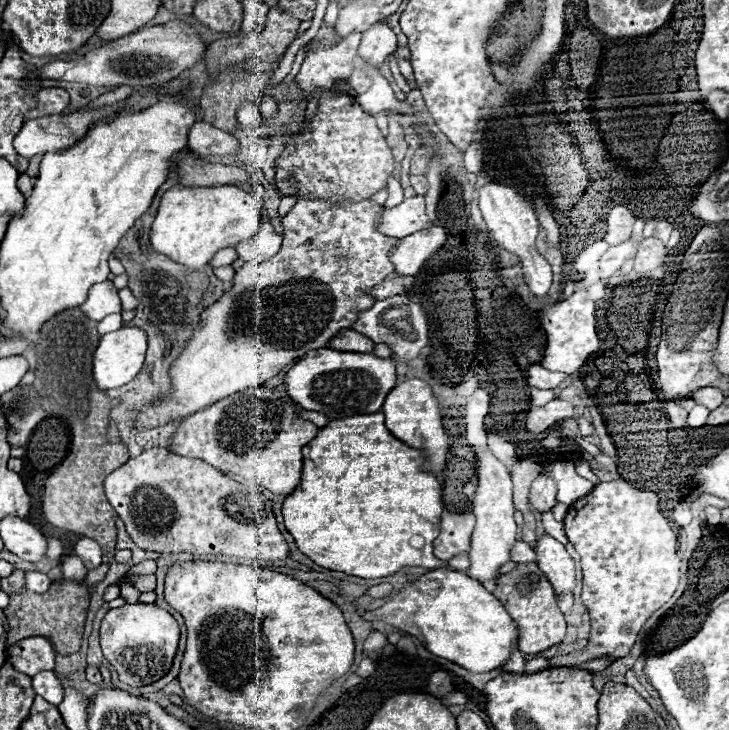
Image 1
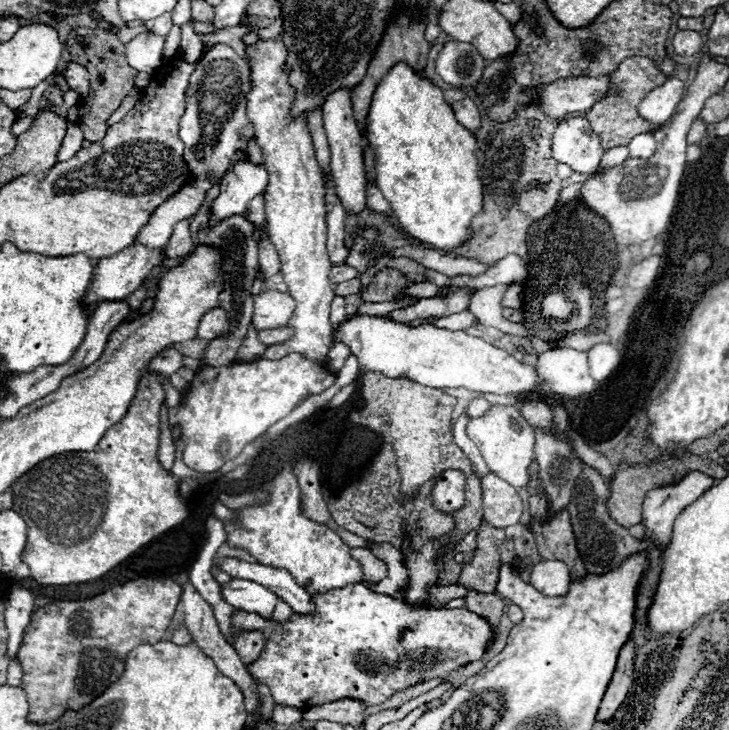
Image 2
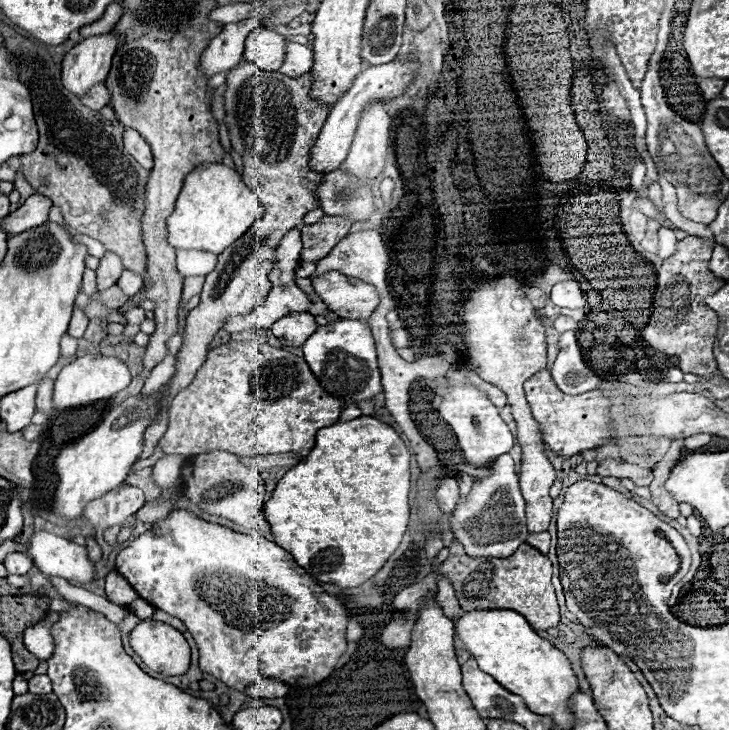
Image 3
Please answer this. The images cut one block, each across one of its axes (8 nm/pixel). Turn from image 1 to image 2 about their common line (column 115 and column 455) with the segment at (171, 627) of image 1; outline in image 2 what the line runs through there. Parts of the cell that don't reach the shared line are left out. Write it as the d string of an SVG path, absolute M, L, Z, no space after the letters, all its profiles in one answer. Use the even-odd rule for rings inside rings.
M350 584L326 594L316 594L314 598L316 614L298 616L294 614L286 624L276 624L262 620L258 614L248 614L238 610L234 624L240 630L260 628L266 634L266 646L260 658L248 666L254 682L264 682L276 704L292 706L298 710L308 710L316 704L326 704L340 698L358 698L368 706L380 704L390 698L396 690L406 690L434 676L448 678L454 668L466 666L482 658L486 646L492 642L492 632L488 622L468 610L450 608L420 608L412 610L404 600L386 594L376 594L362 584ZM400 628L410 628L410 632L400 640Z

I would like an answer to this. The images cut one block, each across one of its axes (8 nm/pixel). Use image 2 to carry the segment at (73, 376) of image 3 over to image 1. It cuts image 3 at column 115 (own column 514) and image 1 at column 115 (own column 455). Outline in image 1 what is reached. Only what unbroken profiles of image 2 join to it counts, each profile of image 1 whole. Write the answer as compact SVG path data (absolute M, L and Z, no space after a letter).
M122 326L116 332L104 334L98 342L98 348L94 352L94 380L100 390L112 390L118 388L130 380L136 378L136 374L144 366L144 356L146 356L146 344L148 336L140 328L134 326Z

